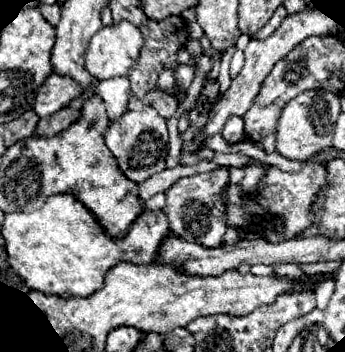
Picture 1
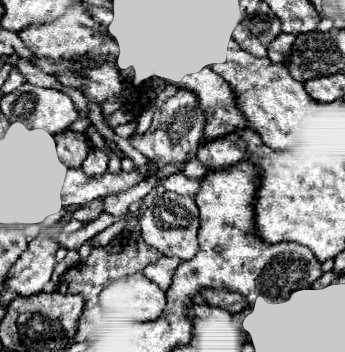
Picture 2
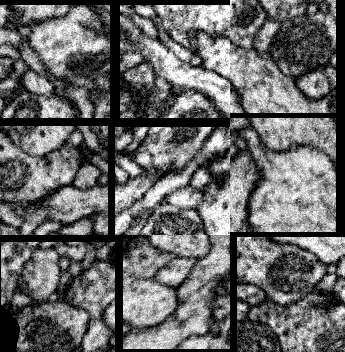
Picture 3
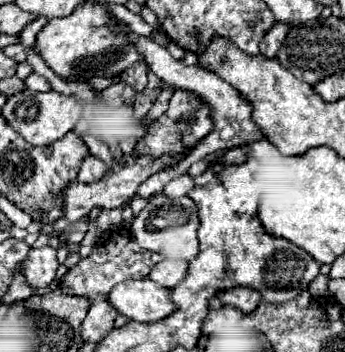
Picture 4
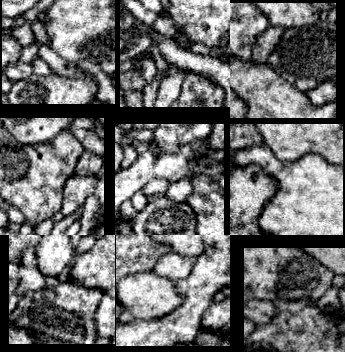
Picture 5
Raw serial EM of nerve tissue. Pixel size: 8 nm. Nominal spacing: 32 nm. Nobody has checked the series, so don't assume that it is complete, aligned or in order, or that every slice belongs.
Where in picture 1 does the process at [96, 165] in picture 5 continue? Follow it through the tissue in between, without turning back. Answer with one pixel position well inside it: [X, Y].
[232, 131]

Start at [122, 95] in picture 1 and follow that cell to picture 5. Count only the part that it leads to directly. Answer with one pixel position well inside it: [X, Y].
[173, 266]

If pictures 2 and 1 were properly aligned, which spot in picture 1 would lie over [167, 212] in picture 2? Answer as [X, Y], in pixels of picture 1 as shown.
[152, 151]

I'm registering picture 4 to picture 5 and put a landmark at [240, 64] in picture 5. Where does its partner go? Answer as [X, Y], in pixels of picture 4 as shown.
[247, 61]

